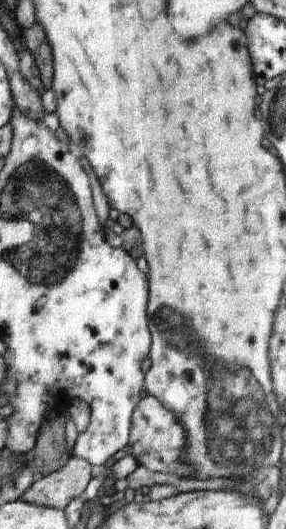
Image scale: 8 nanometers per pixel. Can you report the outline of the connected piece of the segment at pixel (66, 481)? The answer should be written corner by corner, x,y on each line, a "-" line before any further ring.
70,455
58,471
37,476
21,499
31,504
64,510
72,499
82,497
91,479
91,471
91,464

